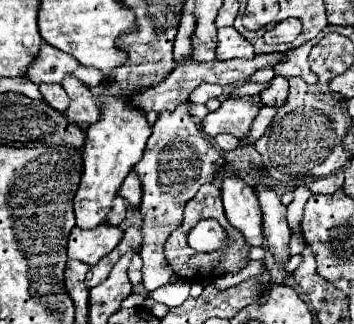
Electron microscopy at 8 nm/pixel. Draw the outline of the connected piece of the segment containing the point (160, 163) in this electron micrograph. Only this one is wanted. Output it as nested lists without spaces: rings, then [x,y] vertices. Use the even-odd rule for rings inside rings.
[[[185,101],[177,105],[175,111],[161,111],[159,119],[153,125],[153,133],[147,141],[141,161],[135,165],[135,171],[141,177],[143,187],[143,245],[139,255],[143,259],[143,287],[147,291],[155,291],[161,285],[167,285],[174,274],[171,266],[163,257],[163,243],[165,237],[176,229],[183,220],[183,209],[188,200],[193,199],[197,191],[204,184],[211,183],[215,177],[213,165],[223,161],[219,151],[215,149],[211,137],[207,137],[201,127],[195,123],[193,115],[189,113],[191,103]],[[175,183],[186,183],[184,193],[175,198]]]

